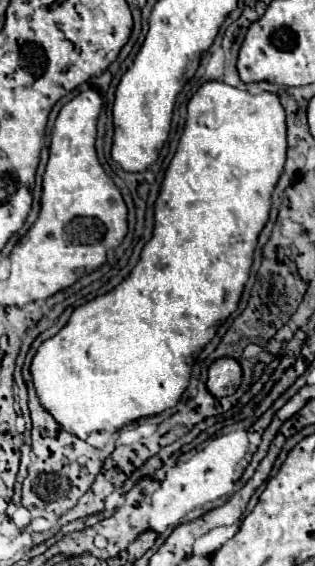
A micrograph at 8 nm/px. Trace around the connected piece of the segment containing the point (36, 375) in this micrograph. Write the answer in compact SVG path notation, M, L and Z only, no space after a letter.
M206 82L190 98L184 134L180 138L180 144L178 144L176 154L174 154L168 170L166 170L166 176L164 176L164 182L162 182L162 188L160 188L160 196L156 200L154 234L152 234L152 240L144 246L144 250L140 254L140 262L130 272L130 276L122 284L118 284L112 292L108 292L104 296L98 296L98 298L82 304L80 308L76 308L72 312L68 324L54 338L46 340L38 348L38 352L32 360L30 370L32 370L32 380L34 380L34 386L36 386L38 400L42 402L42 406L54 416L54 420L66 432L86 440L90 436L90 432L100 432L100 430L116 432L122 426L126 426L128 422L160 414L160 412L164 412L168 408L174 408L178 404L182 392L188 386L194 358L216 336L218 328L226 322L226 318L238 308L240 296L244 292L244 284L250 276L252 254L254 254L254 248L258 244L258 236L260 236L264 224L268 222L268 214L270 214L270 206L272 206L272 192L276 188L278 178L282 176L284 162L286 162L286 114L284 114L284 108L282 108L276 94L260 92L260 94L254 96L254 94L248 94L246 90L232 88L224 82Z

